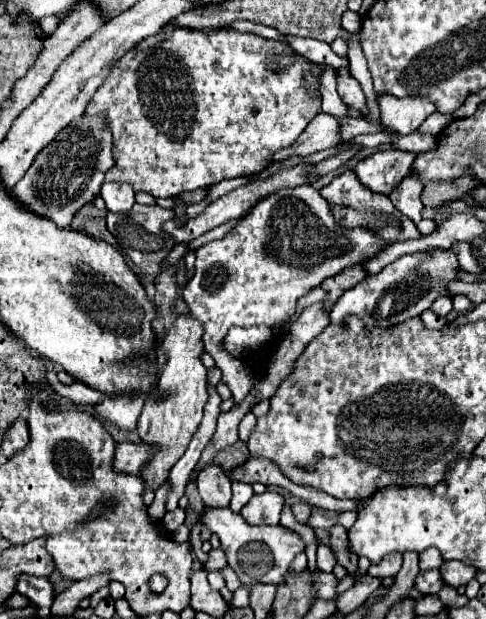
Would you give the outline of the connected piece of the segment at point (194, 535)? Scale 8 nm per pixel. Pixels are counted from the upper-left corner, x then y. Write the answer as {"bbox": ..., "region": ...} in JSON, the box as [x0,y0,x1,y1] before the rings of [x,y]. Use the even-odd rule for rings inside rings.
{"bbox":[189,522,207,564],"region":[[[193,522],[193,528],[191,528],[191,536],[189,536],[189,542],[193,546],[193,554],[205,564],[207,562],[207,556],[201,552],[201,522]]]}

